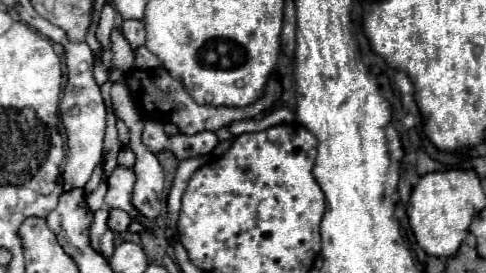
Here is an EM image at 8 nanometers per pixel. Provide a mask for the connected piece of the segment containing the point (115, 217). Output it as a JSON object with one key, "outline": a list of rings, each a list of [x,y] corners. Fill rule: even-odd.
{"outline":[[[109,209],[109,227],[115,231],[115,233],[125,233],[129,229],[129,223],[133,221],[129,217],[129,213],[121,211],[121,209]]]}

